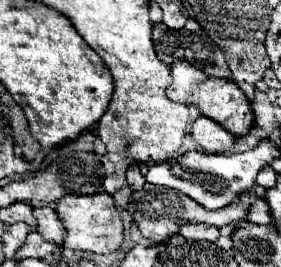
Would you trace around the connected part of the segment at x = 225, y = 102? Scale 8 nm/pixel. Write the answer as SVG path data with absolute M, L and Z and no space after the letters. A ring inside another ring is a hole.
M175 60L171 64L171 74L173 74L173 82L167 88L169 100L199 106L203 116L213 118L215 122L219 122L223 128L227 128L235 136L243 136L251 130L251 124L253 124L251 104L249 104L247 96L243 94L243 90L237 84L233 84L233 80L207 78L207 74L203 74L199 68L191 66L191 62L187 62L187 60Z

